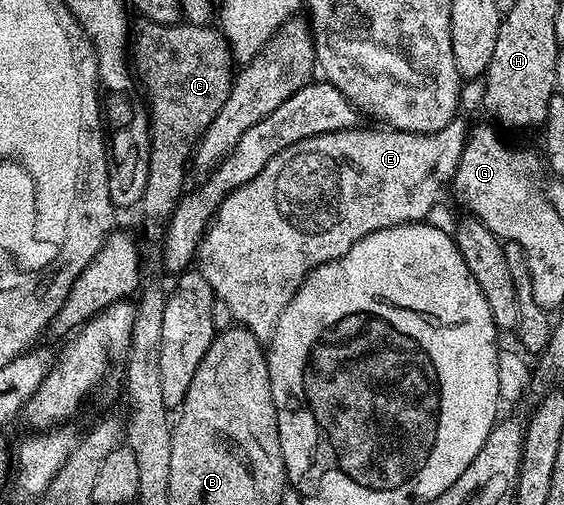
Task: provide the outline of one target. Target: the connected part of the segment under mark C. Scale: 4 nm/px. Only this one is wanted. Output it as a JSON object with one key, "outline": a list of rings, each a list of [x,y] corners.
{"outline":[[[138,20],[138,23],[133,23],[132,26],[132,66],[136,71],[137,81],[140,86],[146,89],[145,105],[148,107],[148,117],[150,119],[150,159],[148,160],[148,180],[144,184],[144,192],[142,193],[142,201],[140,209],[142,214],[151,222],[152,225],[158,228],[165,227],[170,220],[170,215],[174,213],[178,206],[179,198],[183,197],[184,189],[182,185],[186,182],[186,165],[189,167],[192,162],[192,155],[202,139],[202,133],[208,128],[208,124],[212,124],[212,120],[216,120],[216,112],[220,112],[220,108],[224,108],[224,100],[228,100],[228,92],[230,85],[234,83],[236,77],[236,62],[232,57],[232,51],[229,42],[226,41],[226,35],[221,29],[215,28],[213,25],[195,26],[189,24],[179,24],[177,26],[165,26],[164,24],[156,24],[155,22],[147,22]]]}

